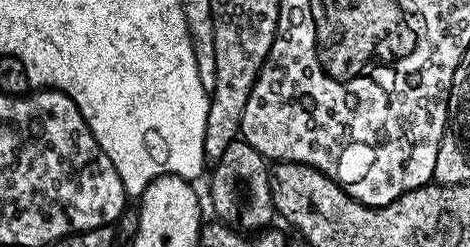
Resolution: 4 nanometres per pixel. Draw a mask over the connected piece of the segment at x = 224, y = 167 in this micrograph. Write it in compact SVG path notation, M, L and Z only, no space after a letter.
M238 138L227 146L226 153L214 163L212 168L214 170L209 196L213 199L213 208L217 211L218 221L240 230L240 228L261 227L264 229L269 224L268 220L274 219L275 209L271 198L269 166L265 158L250 144Z

